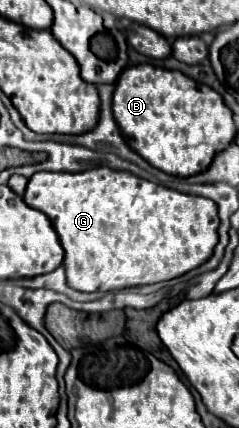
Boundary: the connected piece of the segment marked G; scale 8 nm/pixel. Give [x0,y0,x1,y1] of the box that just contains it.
[23,166,219,292]

